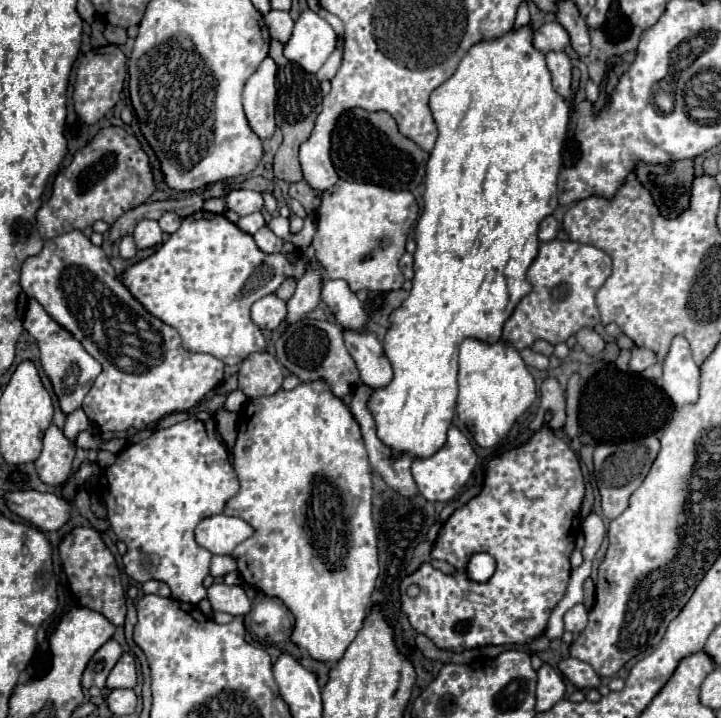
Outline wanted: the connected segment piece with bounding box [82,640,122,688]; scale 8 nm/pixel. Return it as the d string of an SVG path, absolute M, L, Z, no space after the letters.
M108 640L100 650L96 650L96 654L90 658L84 676L82 676L82 686L90 688L90 686L98 686L104 688L106 678L112 670L112 666L118 662L122 654L122 646L116 640Z

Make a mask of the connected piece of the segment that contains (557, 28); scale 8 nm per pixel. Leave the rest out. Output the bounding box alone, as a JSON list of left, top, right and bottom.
[532,22,570,52]

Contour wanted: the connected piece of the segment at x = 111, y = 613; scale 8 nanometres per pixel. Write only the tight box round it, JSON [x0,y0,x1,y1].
[60,528,126,626]

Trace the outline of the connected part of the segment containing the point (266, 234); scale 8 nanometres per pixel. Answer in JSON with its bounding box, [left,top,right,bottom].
[254,226,284,252]

